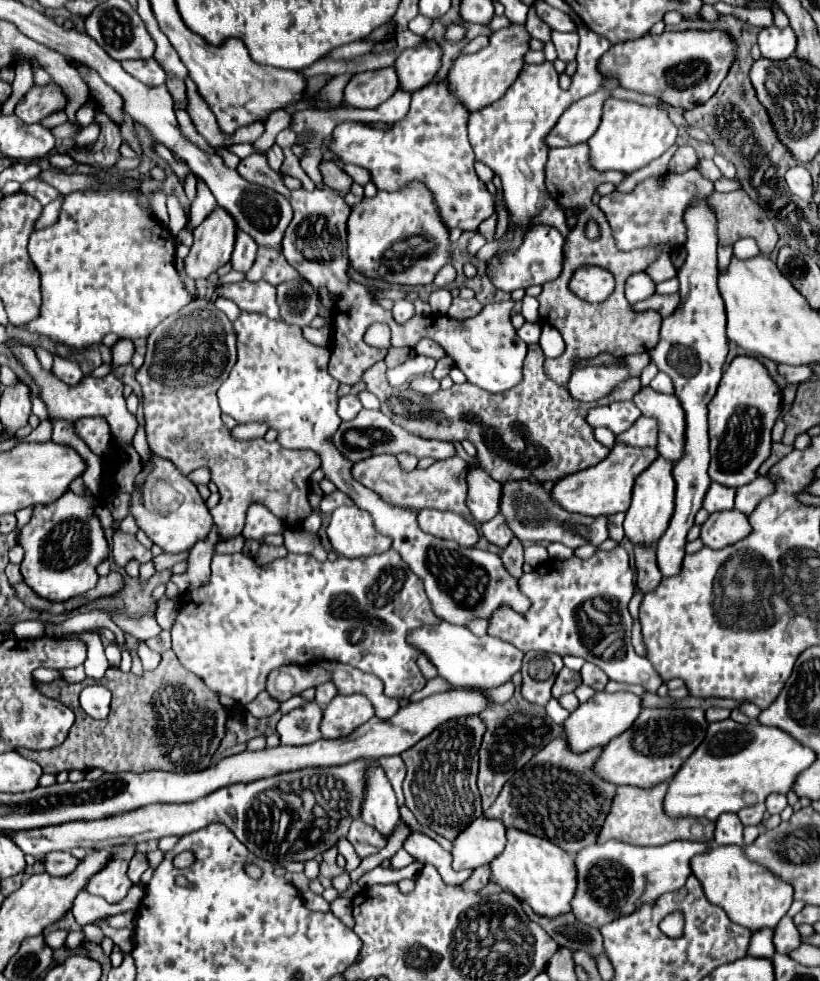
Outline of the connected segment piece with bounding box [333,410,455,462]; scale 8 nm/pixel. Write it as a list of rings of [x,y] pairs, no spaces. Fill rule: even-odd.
[[[361,410],[355,420],[341,422],[339,430],[333,436],[333,442],[339,448],[339,452],[353,462],[365,460],[373,454],[399,454],[399,452],[407,452],[407,454],[413,454],[417,458],[429,456],[429,458],[435,458],[435,460],[445,460],[445,458],[455,456],[455,446],[451,442],[425,440],[425,438],[419,438],[419,436],[413,436],[413,434],[405,432],[401,426],[393,424],[389,420],[389,416],[385,416],[379,410]]]

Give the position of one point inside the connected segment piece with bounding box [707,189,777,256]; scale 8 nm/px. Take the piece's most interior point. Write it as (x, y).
(739, 217)

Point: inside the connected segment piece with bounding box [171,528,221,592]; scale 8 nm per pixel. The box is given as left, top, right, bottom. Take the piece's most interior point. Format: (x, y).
(197, 574)

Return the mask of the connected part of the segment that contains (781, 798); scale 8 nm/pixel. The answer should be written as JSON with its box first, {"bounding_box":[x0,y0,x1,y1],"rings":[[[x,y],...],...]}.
{"bounding_box":[765,792,787,814],"rings":[[[773,792],[773,794],[767,796],[765,806],[767,806],[767,812],[769,812],[769,814],[779,814],[779,812],[787,806],[787,798],[785,798],[785,794]]]}

